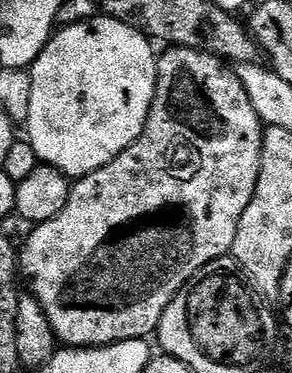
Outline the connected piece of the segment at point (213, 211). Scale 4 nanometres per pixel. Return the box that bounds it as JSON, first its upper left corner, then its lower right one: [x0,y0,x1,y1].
[17,46,265,348]

